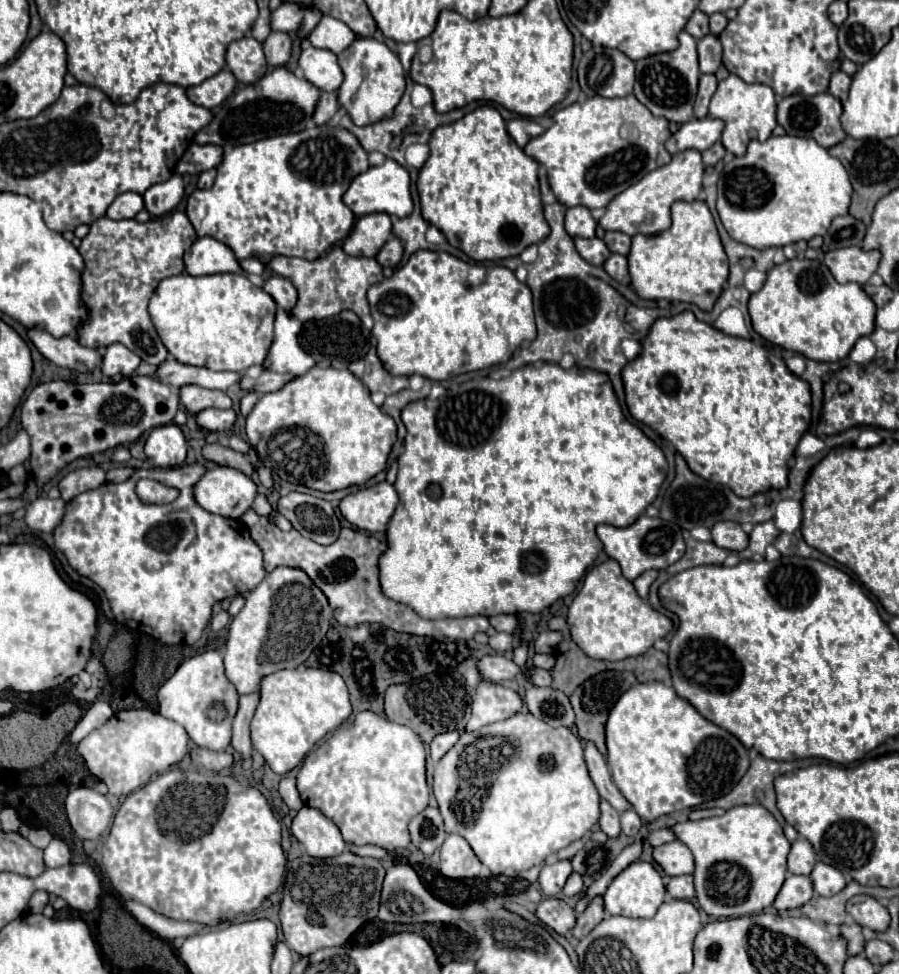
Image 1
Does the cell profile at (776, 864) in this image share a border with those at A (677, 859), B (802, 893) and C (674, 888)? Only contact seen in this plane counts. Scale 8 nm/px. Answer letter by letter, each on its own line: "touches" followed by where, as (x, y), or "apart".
A: touches (690, 851)
B: touches (779, 891)
C: touches (694, 885)

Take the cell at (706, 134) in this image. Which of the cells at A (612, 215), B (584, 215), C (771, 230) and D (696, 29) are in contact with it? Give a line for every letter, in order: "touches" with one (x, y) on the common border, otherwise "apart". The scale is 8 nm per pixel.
A: touches (685, 150)
B: apart
C: apart
D: apart

